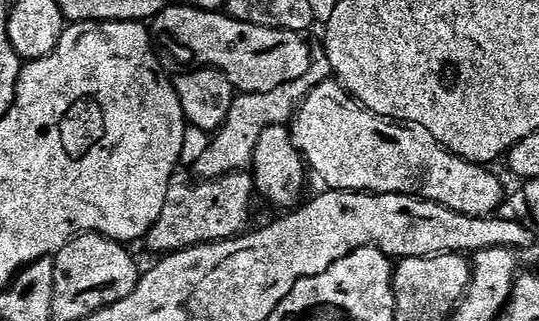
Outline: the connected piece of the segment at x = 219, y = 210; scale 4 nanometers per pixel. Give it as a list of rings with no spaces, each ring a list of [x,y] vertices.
[[[239,171],[193,182],[193,185],[169,185],[161,215],[146,238],[146,244],[156,255],[177,253],[180,249],[191,249],[193,245],[235,239],[249,228],[252,193],[254,197],[254,177],[251,172]]]

